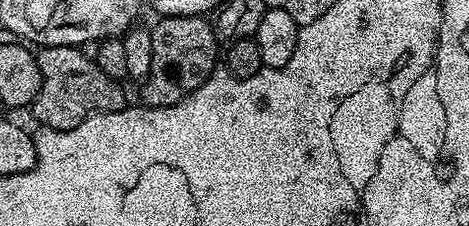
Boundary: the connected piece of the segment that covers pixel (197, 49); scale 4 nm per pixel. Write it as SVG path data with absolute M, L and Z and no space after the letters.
M172 16L159 18L156 25L151 26L151 43L153 44L153 62L150 75L143 80L141 101L147 108L157 109L162 106L177 105L184 97L197 89L217 66L216 44L218 38L211 22L203 16Z

